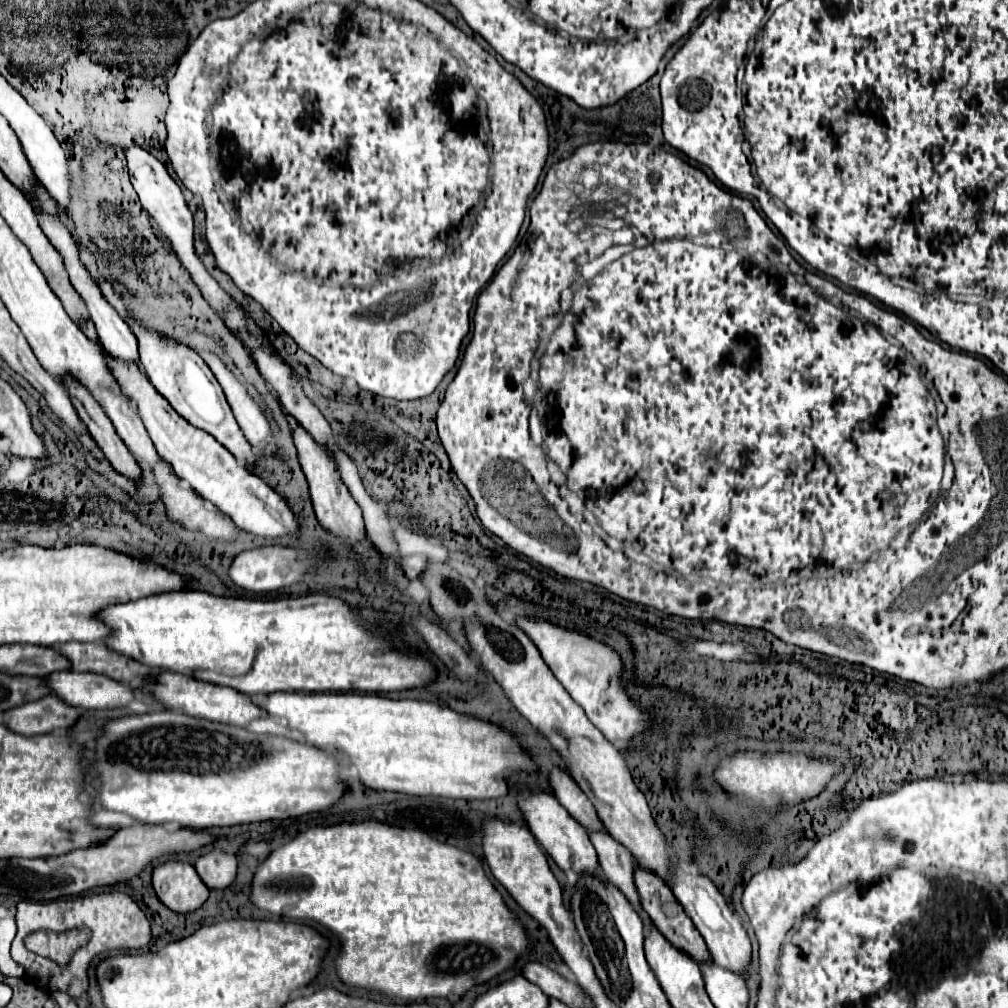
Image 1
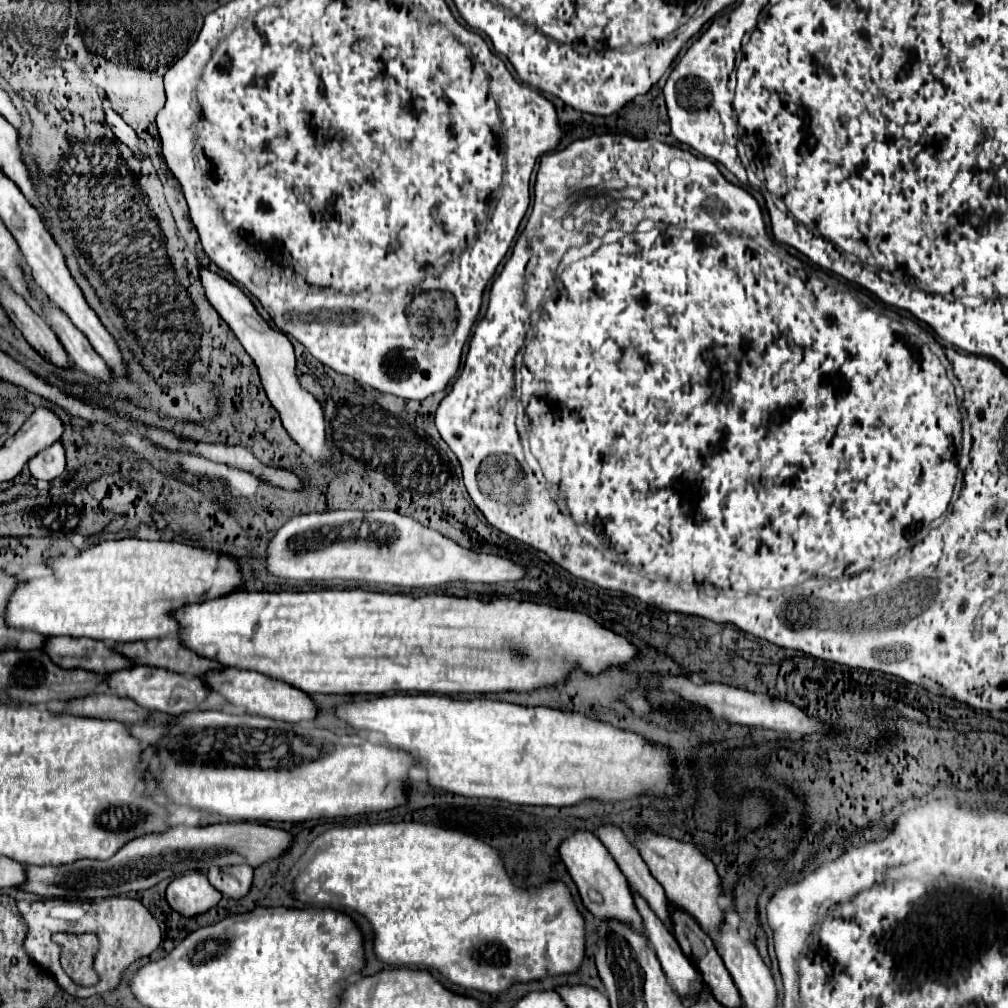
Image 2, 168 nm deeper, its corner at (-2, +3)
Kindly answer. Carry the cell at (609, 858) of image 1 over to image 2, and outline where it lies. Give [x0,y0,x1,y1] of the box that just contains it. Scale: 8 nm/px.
[630,889,702,999]

